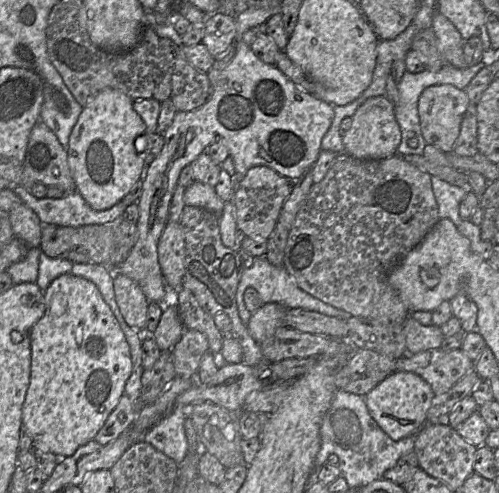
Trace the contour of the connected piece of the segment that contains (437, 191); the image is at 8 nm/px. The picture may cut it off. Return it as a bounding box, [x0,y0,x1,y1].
[431,176,468,226]

